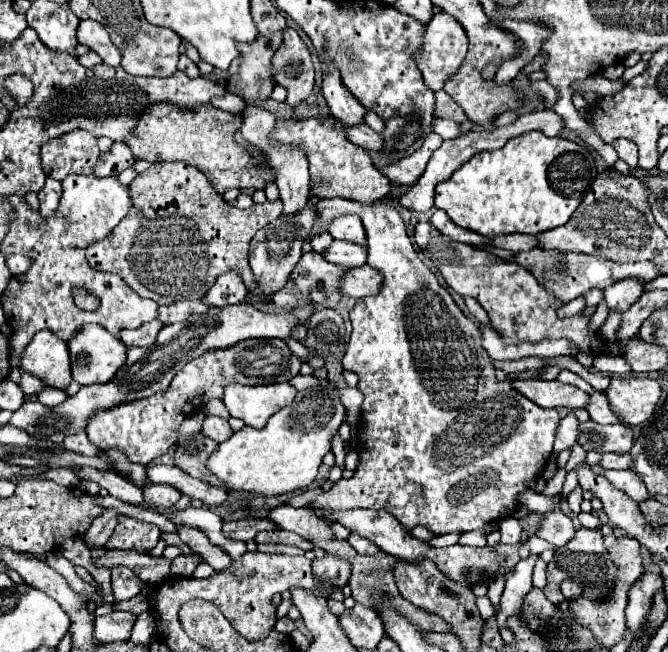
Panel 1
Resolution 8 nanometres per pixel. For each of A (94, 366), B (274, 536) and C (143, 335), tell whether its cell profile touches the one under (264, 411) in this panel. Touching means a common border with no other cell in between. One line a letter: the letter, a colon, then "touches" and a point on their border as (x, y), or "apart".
A: apart
B: apart
C: apart

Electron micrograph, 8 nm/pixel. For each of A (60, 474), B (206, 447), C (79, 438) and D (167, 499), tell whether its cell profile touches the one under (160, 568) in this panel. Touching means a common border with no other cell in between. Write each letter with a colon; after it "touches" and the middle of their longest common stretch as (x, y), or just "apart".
A: apart
B: apart
C: apart
D: apart

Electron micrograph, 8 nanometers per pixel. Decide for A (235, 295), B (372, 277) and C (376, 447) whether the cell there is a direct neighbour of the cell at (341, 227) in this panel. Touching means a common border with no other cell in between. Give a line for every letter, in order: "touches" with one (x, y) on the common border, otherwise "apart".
A: apart
B: apart
C: touches (359, 219)

